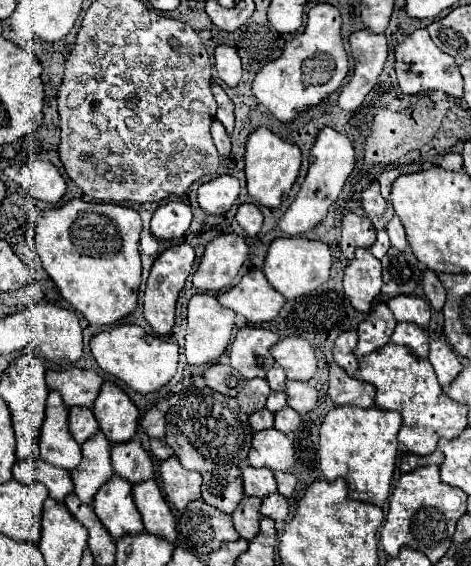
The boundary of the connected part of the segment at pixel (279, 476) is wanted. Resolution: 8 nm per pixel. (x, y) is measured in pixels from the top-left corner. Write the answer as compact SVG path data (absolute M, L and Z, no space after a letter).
M276 473L276 483L278 483L278 491L284 495L284 497L290 497L294 493L294 487L296 487L296 477L292 473Z

